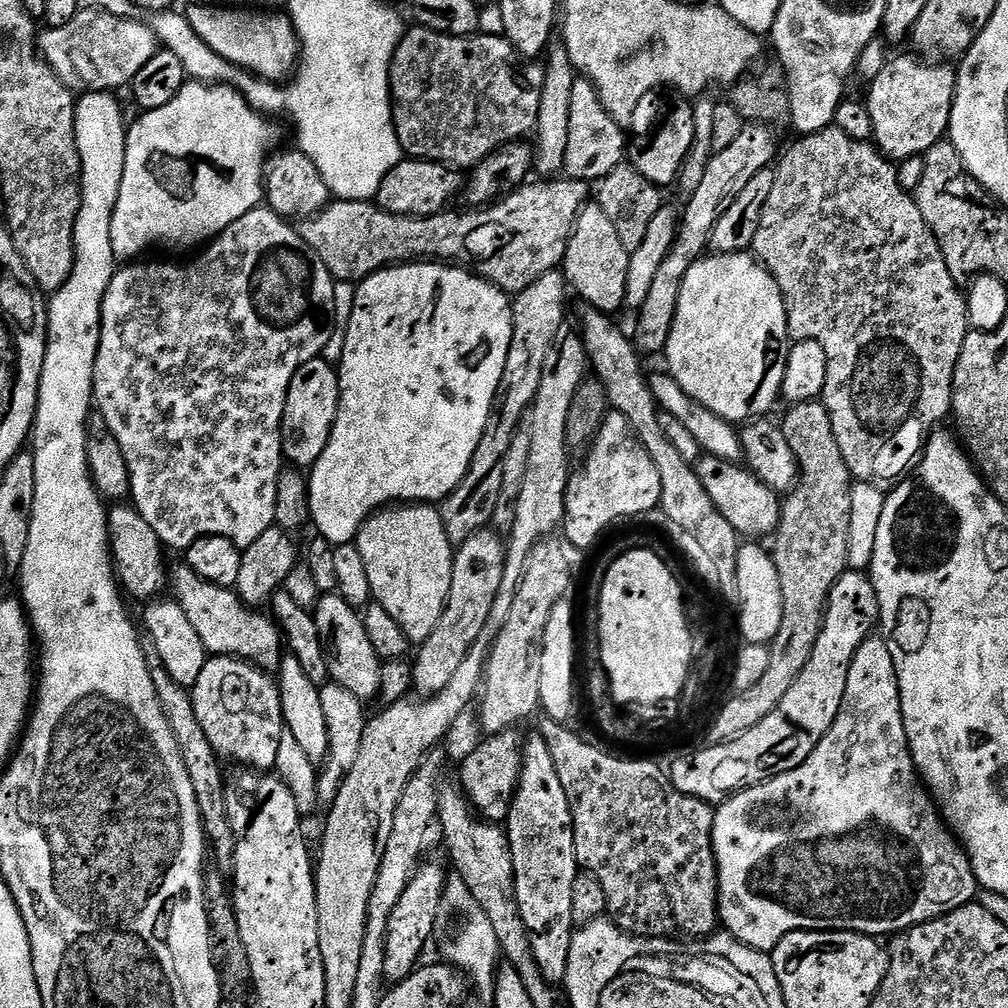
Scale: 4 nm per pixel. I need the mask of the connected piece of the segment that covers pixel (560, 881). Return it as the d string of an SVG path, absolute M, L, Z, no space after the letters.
M532 734L532 737L524 740L524 765L520 771L516 796L512 800L506 817L506 831L510 842L510 854L514 862L518 910L522 914L522 922L526 922L530 950L534 950L534 962L538 962L538 966L549 980L563 981L570 958L570 942L574 931L572 923L574 878L577 872L581 871L581 866L574 846L570 802L566 798L566 790L562 790L558 770L554 770L554 758L550 758L550 746L546 746L546 742L538 734Z

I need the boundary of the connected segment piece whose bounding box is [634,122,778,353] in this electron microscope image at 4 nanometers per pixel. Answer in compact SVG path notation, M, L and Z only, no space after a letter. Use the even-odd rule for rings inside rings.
M745 123L742 134L738 134L732 145L726 146L726 150L721 152L713 152L709 158L706 174L702 174L702 182L698 182L698 190L691 192L687 197L688 205L684 212L682 208L679 213L676 240L672 243L670 254L666 254L666 262L662 262L658 275L650 286L646 302L642 302L638 310L637 316L640 317L636 320L634 343L641 353L663 353L667 349L670 330L674 326L678 294L682 290L682 278L686 278L686 270L690 270L690 266L709 251L718 218L722 218L722 214L726 214L726 210L734 206L738 194L742 194L742 190L750 186L754 174L769 167L777 159L776 136L772 132L775 131L767 124Z

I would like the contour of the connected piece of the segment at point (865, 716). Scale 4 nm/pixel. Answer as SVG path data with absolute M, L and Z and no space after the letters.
M876 634L869 636L862 642L862 646L858 646L858 654L854 654L852 665L848 667L846 694L842 698L838 718L832 723L828 733L820 739L816 749L808 755L806 762L802 762L802 766L794 770L778 774L773 780L763 780L752 788L743 788L719 805L715 814L712 845L720 887L720 924L735 940L741 940L746 946L759 952L771 954L778 942L791 932L860 932L863 936L884 938L884 935L887 937L889 934L904 932L927 920L936 920L947 912L973 903L978 896L976 875L972 863L968 861L968 853L964 851L964 845L956 839L952 829L944 823L935 799L917 773L916 764L908 749L894 658L888 649L887 639Z

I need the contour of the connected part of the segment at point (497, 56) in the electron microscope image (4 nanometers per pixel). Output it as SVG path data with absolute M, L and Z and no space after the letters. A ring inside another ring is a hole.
M412 26L404 33L400 39L400 44L396 48L396 53L390 66L390 90L392 91L392 125L396 127L398 142L401 149L409 157L417 160L437 160L439 164L449 165L457 170L471 170L476 165L506 144L523 141L531 137L536 130L536 119L540 109L540 85L544 82L544 68L523 68L522 57L512 44L503 35L484 36L477 34L474 36L447 36L444 32L436 32L433 28L423 26Z

